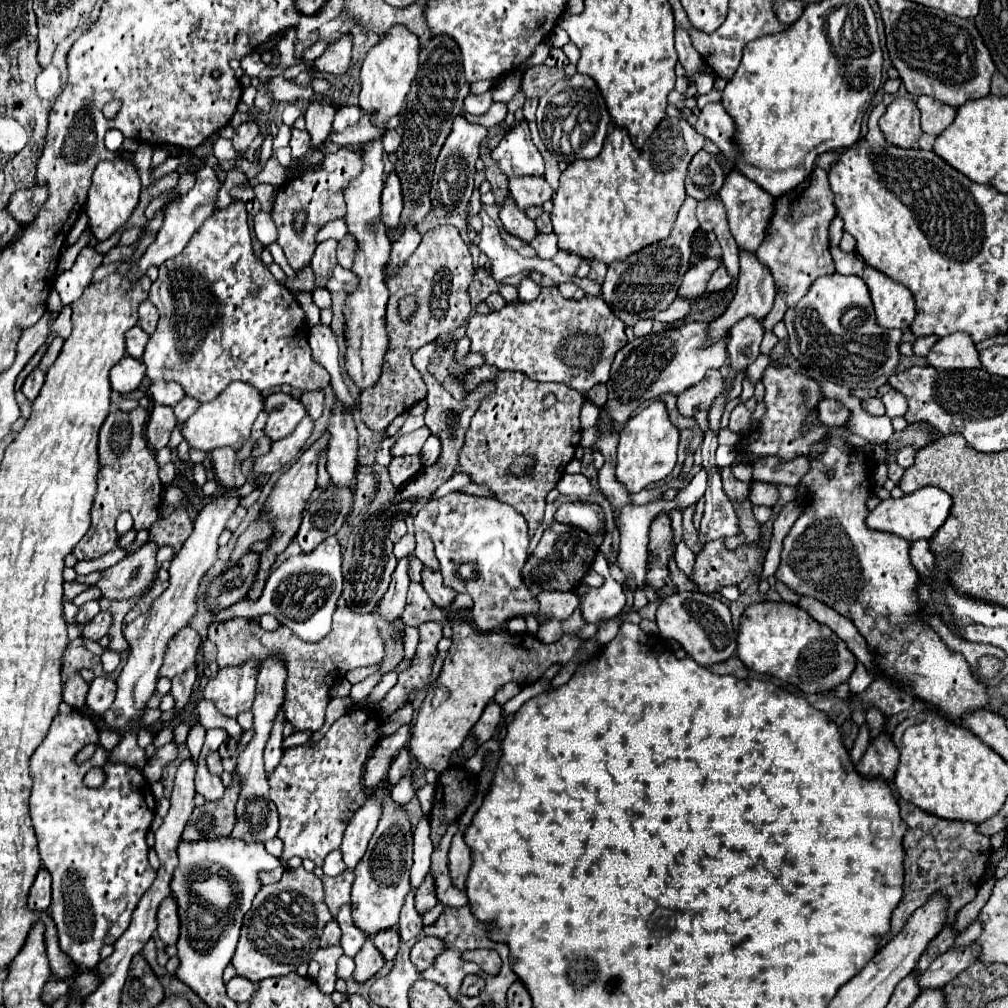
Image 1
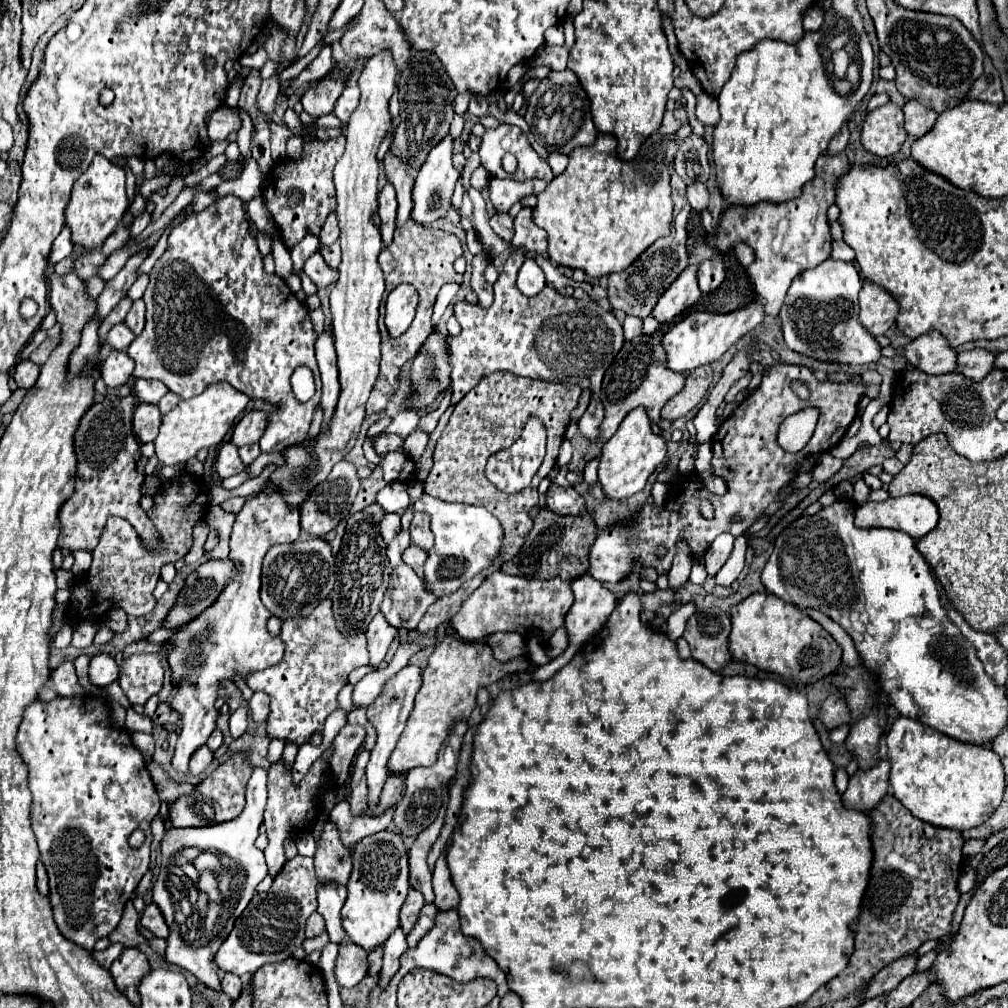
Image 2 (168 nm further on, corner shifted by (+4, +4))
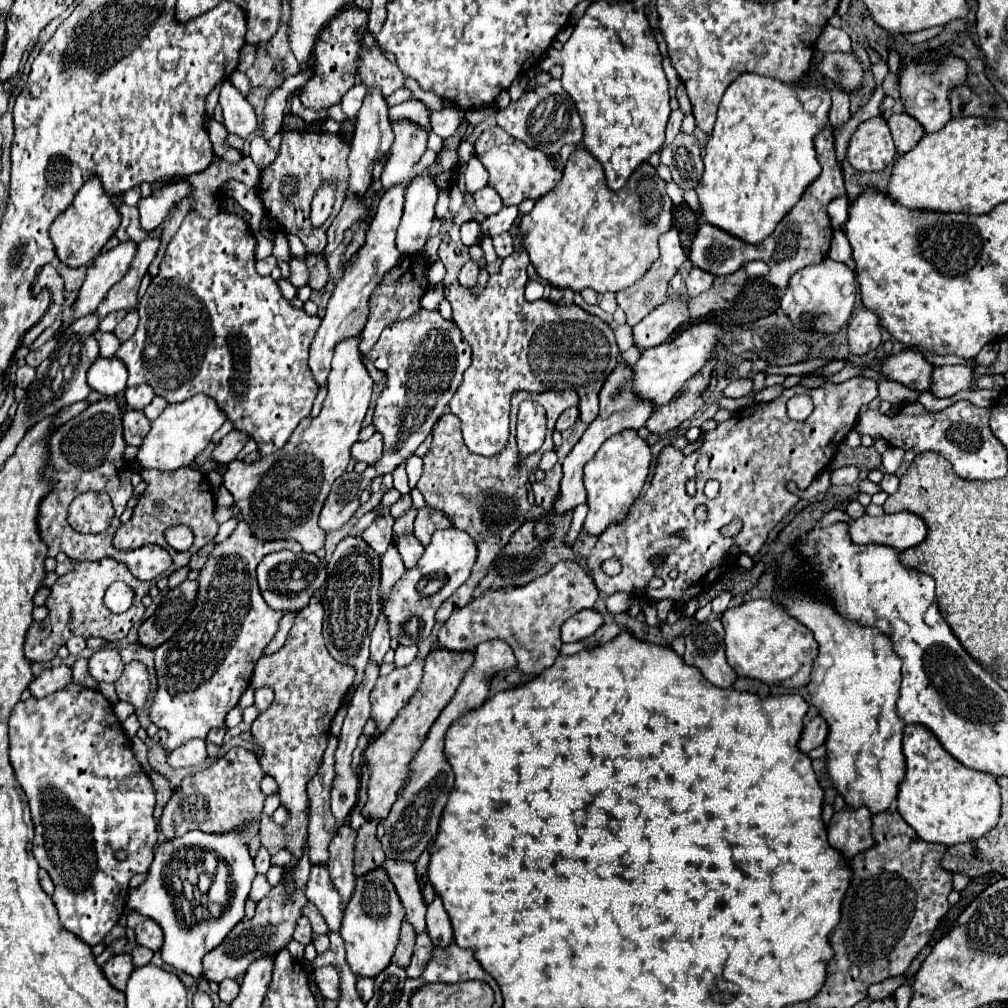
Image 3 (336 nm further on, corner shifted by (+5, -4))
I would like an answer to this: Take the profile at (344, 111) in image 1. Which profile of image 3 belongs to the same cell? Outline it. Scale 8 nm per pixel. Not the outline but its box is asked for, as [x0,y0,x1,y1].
[341,83,367,119]

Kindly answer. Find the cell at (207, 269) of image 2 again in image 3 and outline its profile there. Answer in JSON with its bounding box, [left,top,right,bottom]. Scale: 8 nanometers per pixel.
[115,211,321,455]

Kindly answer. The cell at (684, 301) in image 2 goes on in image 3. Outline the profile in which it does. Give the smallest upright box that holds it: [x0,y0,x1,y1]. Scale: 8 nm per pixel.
[633,297,687,351]

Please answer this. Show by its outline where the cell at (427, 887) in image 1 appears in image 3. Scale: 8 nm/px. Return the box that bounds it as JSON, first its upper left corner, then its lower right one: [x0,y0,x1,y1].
[393,923,415,969]

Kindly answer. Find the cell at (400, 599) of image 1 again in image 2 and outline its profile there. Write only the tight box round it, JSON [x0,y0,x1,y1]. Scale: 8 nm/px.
[366,611,398,669]

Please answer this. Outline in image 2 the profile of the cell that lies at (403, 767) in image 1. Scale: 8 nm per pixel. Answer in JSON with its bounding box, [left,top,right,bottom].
[378,773,404,815]

